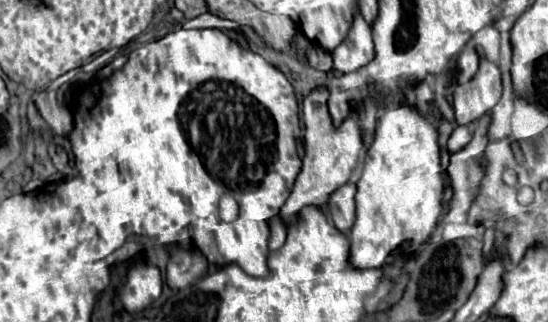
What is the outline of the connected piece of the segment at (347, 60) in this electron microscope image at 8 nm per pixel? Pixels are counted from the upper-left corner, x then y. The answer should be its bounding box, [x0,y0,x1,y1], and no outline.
[332,16,374,74]

